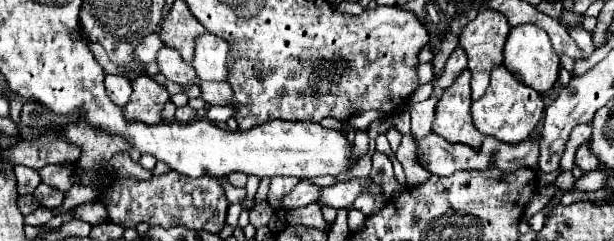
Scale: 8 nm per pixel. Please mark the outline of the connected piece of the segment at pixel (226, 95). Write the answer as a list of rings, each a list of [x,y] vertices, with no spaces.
[[[199,82],[199,88],[201,88],[201,98],[209,104],[219,104],[219,106],[225,106],[231,102],[231,88],[229,84],[225,82]]]

